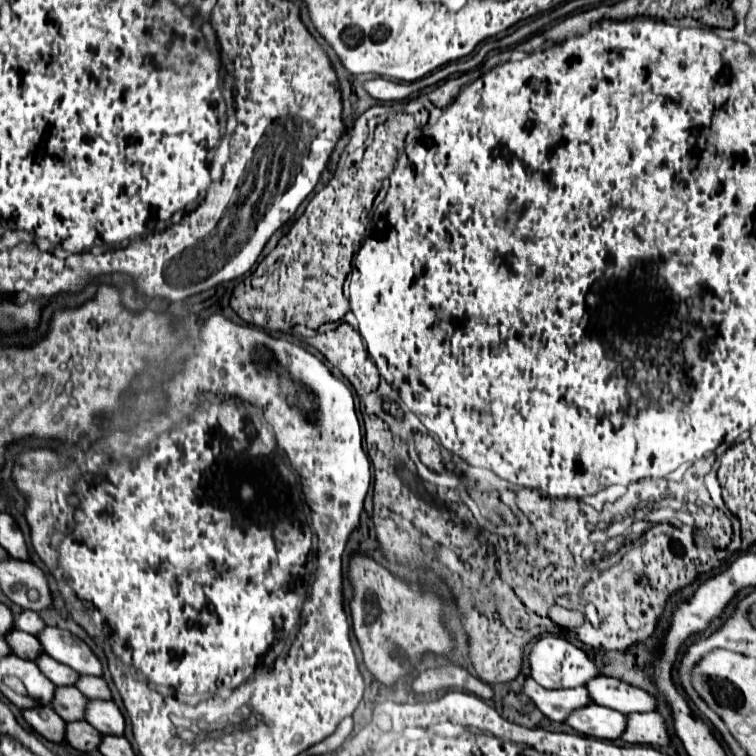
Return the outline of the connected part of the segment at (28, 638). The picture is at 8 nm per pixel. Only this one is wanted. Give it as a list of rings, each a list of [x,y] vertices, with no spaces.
[[[14,629],[12,633],[8,633],[6,637],[6,643],[12,647],[14,655],[22,657],[22,659],[30,659],[30,661],[36,661],[44,651],[40,651],[40,641],[30,635],[30,633],[24,633],[24,631],[18,631]]]

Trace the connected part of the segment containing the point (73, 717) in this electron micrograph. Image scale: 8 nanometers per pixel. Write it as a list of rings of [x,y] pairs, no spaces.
[[[58,687],[54,701],[52,701],[52,709],[66,721],[84,721],[84,707],[88,705],[88,697],[80,695],[80,691],[76,691],[76,687]]]

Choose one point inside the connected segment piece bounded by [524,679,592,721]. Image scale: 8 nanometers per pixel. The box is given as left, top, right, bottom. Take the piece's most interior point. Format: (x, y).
(558, 704)

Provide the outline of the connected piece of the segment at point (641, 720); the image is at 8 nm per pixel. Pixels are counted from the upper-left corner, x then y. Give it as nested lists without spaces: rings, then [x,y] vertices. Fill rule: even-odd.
[[[632,713],[628,715],[628,729],[624,731],[622,741],[668,747],[670,735],[666,719],[660,713]]]

